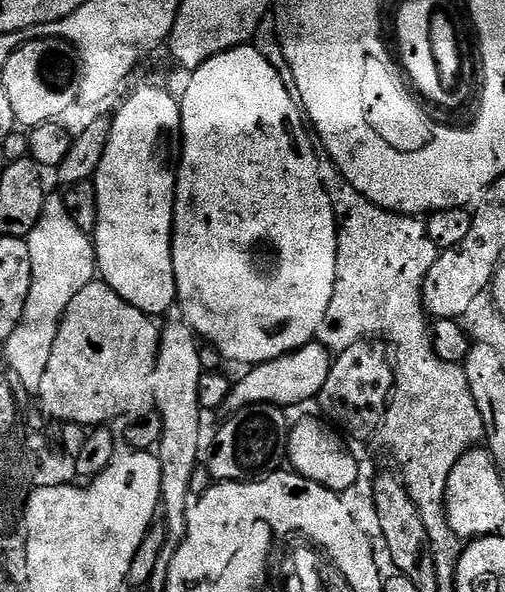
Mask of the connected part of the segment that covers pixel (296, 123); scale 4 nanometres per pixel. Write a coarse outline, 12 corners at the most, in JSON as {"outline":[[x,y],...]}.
{"outline":[[271,22],[178,99],[183,322],[229,364],[379,337],[431,546],[483,440],[425,220],[306,126]]}

